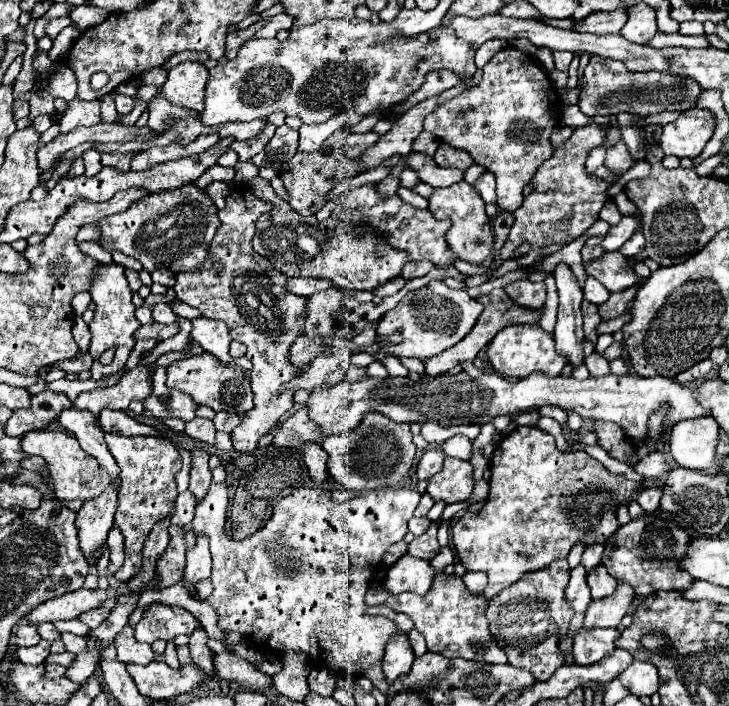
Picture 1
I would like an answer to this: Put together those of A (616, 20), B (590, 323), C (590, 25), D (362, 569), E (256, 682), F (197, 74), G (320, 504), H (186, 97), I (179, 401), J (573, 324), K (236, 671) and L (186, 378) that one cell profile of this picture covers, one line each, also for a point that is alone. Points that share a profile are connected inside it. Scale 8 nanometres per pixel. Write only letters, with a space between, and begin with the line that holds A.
A C
B
D G
E K
F H
I
J
L

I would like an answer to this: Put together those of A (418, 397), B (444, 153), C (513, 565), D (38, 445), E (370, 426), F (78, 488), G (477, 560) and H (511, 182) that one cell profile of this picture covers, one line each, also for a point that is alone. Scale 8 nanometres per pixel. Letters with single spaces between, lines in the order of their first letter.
A
B
C G
D F
E
H

